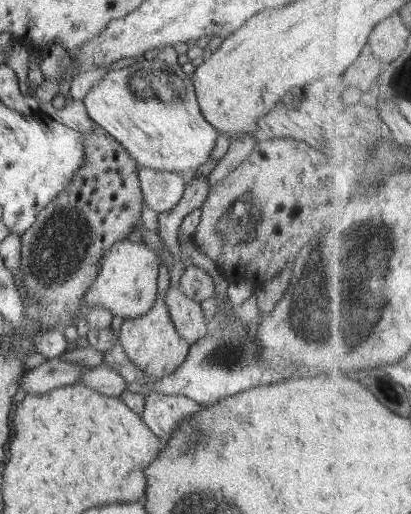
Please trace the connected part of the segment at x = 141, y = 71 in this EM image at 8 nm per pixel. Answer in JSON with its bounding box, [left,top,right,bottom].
[83,57,216,175]

